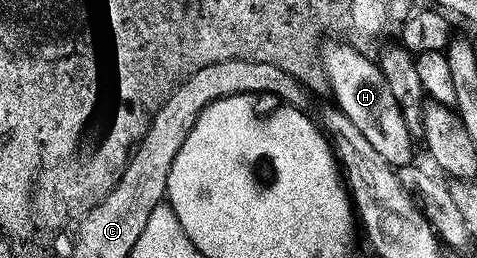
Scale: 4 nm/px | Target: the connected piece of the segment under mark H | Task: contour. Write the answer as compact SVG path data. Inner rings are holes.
M328 40L321 45L320 66L332 85L335 105L350 116L350 124L360 129L362 136L366 136L367 142L378 151L382 160L394 168L411 166L414 162L414 139L402 120L402 108L398 108L398 100L394 100L394 92L390 92L390 84L379 65L364 54L367 53L343 40Z

